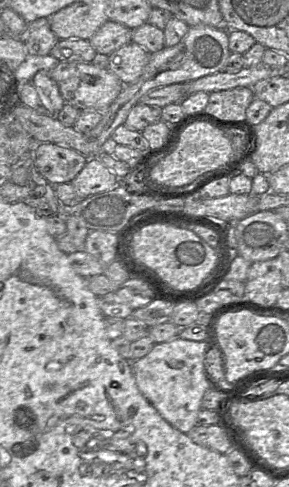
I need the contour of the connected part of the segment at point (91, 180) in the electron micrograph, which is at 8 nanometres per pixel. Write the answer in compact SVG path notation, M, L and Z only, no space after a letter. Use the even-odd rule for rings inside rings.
M88 158L84 168L71 183L77 193L86 198L113 189L120 180L99 158Z

